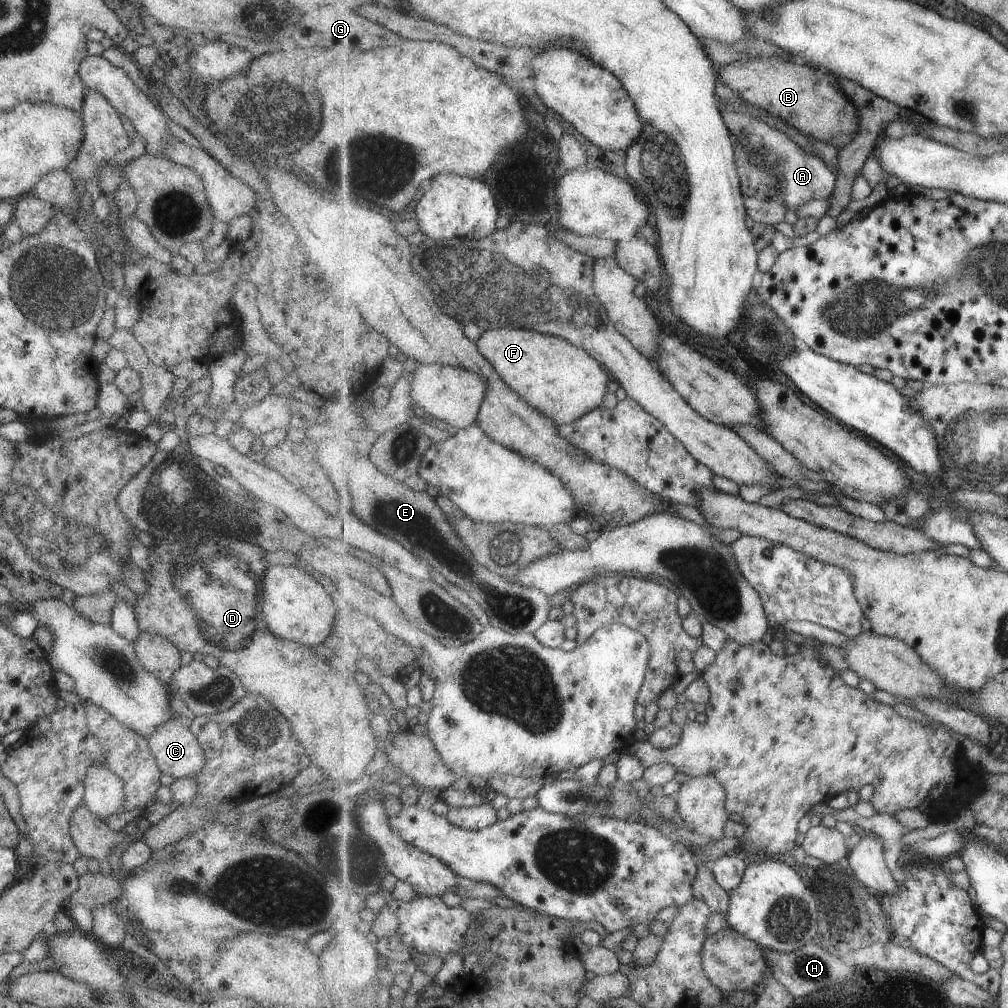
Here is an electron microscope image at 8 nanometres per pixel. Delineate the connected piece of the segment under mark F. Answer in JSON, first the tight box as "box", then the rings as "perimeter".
{"box":[477,327,611,425],"perimeter":[[[499,327],[499,328],[484,328],[484,332],[480,335],[477,342],[479,353],[488,361],[491,365],[500,373],[500,376],[507,382],[508,386],[511,386],[530,406],[537,408],[542,414],[549,416],[555,423],[561,425],[567,425],[573,423],[579,418],[582,418],[587,412],[592,412],[595,408],[601,406],[605,394],[609,392],[608,383],[611,380],[610,374],[607,370],[603,369],[597,359],[593,358],[591,354],[586,353],[584,349],[571,345],[571,342],[558,338],[554,335],[546,333],[539,333],[538,331],[531,331],[526,329],[517,329],[514,327]]]}

